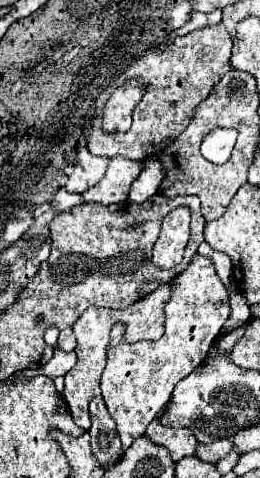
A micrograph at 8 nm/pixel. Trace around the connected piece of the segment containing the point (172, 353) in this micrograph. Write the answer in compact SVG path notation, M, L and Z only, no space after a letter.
M194 255L188 269L176 275L170 285L172 297L164 309L166 331L158 341L138 341L128 345L120 341L124 333L122 323L117 323L112 331L108 363L100 379L100 387L106 407L118 425L124 449L128 449L136 437L144 435L148 423L170 401L176 383L204 361L208 349L218 337L218 331L230 317L226 289L210 259Z

